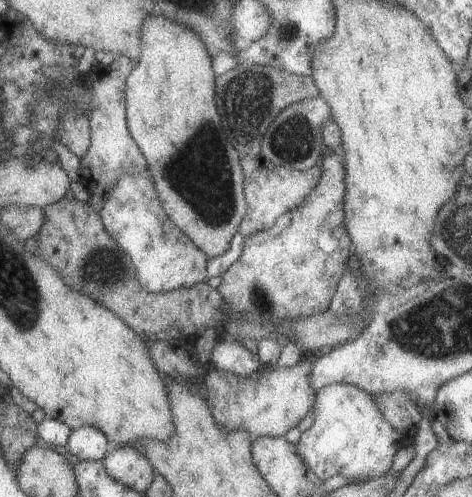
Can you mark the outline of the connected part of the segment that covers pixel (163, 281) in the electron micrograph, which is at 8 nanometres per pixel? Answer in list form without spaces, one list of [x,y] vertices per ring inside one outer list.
[[[121,174],[98,211],[105,232],[133,264],[139,284],[153,293],[189,288],[206,281],[208,257],[165,216],[152,180],[146,174]]]

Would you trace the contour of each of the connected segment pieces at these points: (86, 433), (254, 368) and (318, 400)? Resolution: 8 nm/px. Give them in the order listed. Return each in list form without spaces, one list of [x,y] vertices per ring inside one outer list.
[[[93,426],[72,429],[66,445],[67,450],[79,461],[101,461],[111,448],[105,434]]]
[[[218,339],[212,348],[208,367],[232,373],[239,377],[254,376],[263,367],[257,354],[251,352],[240,342]]]
[[[345,383],[328,384],[317,390],[312,406],[313,424],[302,431],[296,444],[297,454],[317,477],[341,475],[359,481],[385,475],[389,470],[393,456],[401,447],[402,435],[381,416],[373,397]]]

